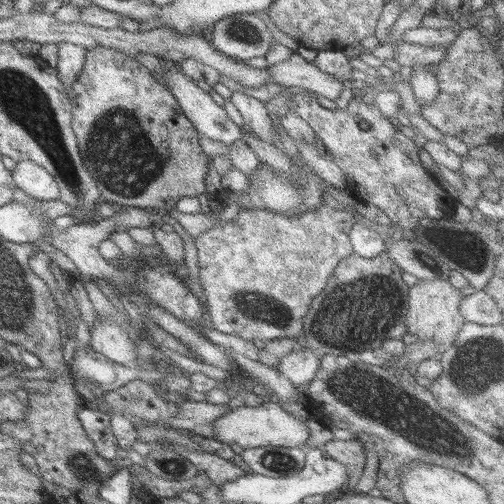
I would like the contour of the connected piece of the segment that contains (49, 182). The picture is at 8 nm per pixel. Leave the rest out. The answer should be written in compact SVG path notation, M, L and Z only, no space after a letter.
M20 160L10 171L13 186L34 201L57 201L58 189L53 177L38 164Z

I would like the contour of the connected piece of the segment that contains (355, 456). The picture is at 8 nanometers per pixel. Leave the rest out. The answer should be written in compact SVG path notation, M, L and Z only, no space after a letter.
M331 439L324 443L321 448L325 456L340 462L348 468L347 483L343 485L345 494L360 494L355 488L359 480L365 461L365 450L359 440L336 440Z

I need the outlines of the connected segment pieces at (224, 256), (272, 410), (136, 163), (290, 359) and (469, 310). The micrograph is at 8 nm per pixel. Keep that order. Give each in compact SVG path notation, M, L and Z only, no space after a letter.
M330 204L317 206L315 210L301 212L301 214L297 214L297 216L289 217L255 208L255 210L240 210L231 222L217 222L213 228L209 228L206 232L199 234L199 236L194 239L194 244L197 250L199 282L203 287L202 294L205 294L207 300L205 302L205 310L207 310L206 313L207 316L209 316L207 326L211 327L211 330L216 330L221 334L231 334L231 336L237 336L247 341L259 340L263 344L268 341L279 339L280 337L289 339L299 339L299 337L303 337L302 320L309 310L312 298L324 290L327 281L329 281L329 275L333 273L333 269L337 267L337 263L339 263L341 259L352 255L351 244L349 244L347 234L354 224L355 220L349 212L345 210L336 210L334 206Z
M264 401L259 406L240 405L230 409L214 422L214 436L211 438L231 444L235 442L242 450L244 448L279 446L283 448L305 447L309 431L305 420L298 421L283 409L278 403Z
M93 47L86 49L85 60L80 73L70 84L69 100L72 104L71 130L76 136L77 148L87 172L93 177L95 188L101 197L101 201L115 203L124 208L139 208L148 211L172 211L177 200L183 197L199 197L206 193L203 179L207 174L208 162L211 158L207 156L197 143L199 134L193 128L193 125L187 120L187 117L180 111L176 100L172 97L169 89L163 87L163 84L157 83L149 74L146 68L143 68L134 58L125 56L122 52L105 47Z
M296 348L291 353L280 358L275 370L295 386L308 383L314 377L314 371L318 367L320 355L311 350Z
M476 290L460 300L458 313L467 321L480 326L495 326L502 321L501 311L483 290Z

